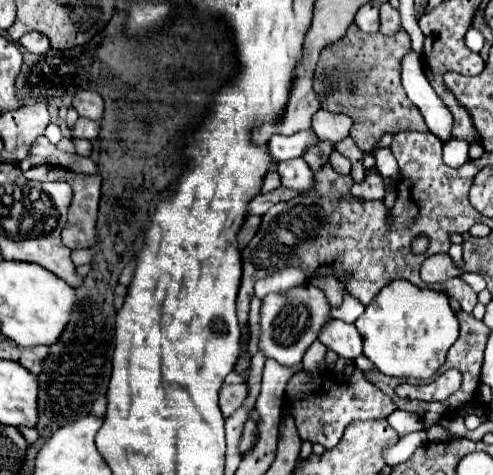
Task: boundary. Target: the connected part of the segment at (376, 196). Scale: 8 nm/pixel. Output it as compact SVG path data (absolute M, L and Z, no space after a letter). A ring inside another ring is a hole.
M375 168L370 169L369 172L363 178L363 182L353 184L351 194L365 200L384 200L386 193L382 183L383 177L375 171Z

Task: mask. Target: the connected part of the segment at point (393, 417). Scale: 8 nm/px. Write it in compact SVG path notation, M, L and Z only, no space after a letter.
M395 410L393 414L387 416L387 422L391 428L395 428L399 432L399 436L405 436L405 434L411 434L411 432L417 432L417 430L423 430L423 422L417 414L411 414L411 412L405 412L405 410Z

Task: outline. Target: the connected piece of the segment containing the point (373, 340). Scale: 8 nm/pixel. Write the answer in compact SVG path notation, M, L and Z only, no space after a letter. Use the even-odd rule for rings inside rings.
M405 280L389 282L365 308L363 316L355 320L359 334L363 336L363 354L387 376L401 376L401 378L431 378L445 362L447 350L459 336L459 322L455 312L449 306L449 298L443 292L425 290L413 286Z

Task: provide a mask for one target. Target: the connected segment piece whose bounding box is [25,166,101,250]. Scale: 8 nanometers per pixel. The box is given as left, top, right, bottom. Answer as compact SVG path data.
M35 166L31 170L25 172L25 178L29 180L63 180L69 182L69 186L73 188L73 200L69 206L69 218L67 224L61 232L61 238L65 242L65 246L73 248L89 248L95 242L95 220L97 220L97 204L99 204L99 188L101 188L101 178L97 174L77 174L65 168L53 168L53 166Z

